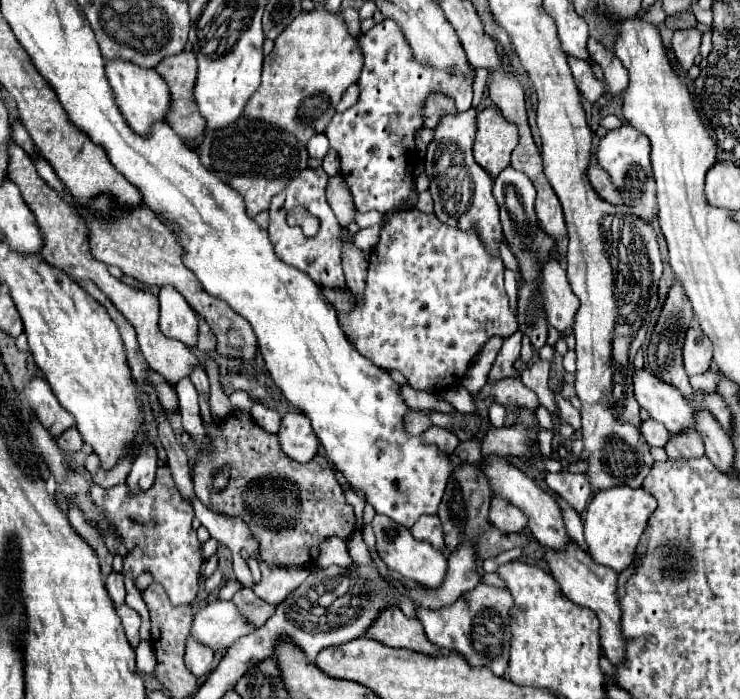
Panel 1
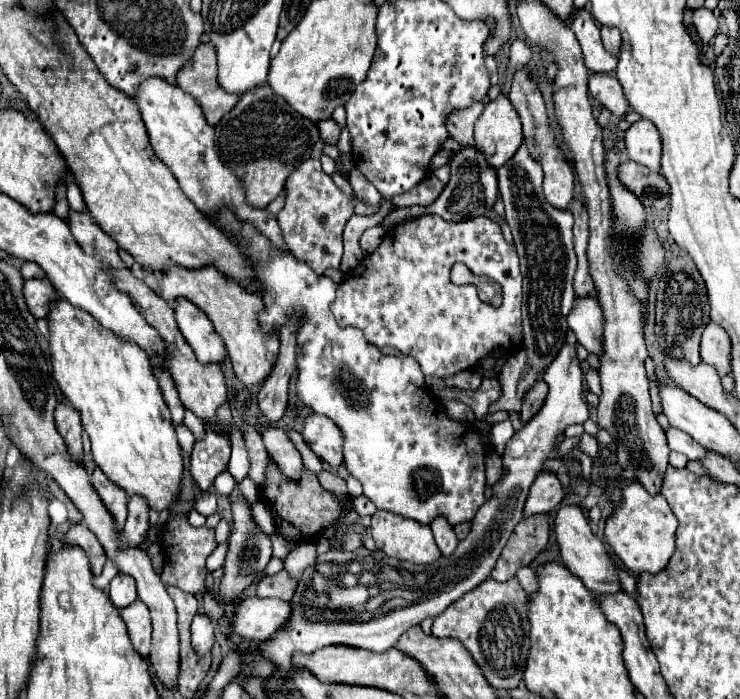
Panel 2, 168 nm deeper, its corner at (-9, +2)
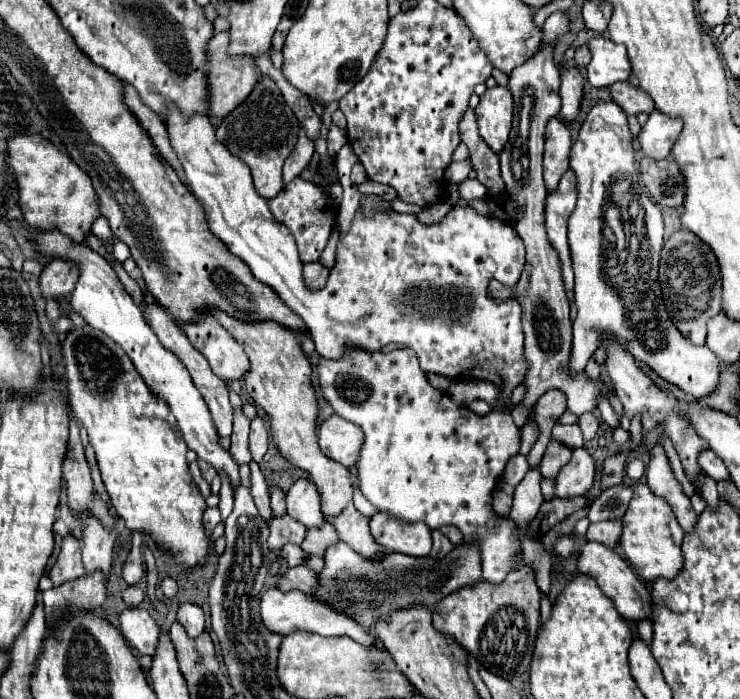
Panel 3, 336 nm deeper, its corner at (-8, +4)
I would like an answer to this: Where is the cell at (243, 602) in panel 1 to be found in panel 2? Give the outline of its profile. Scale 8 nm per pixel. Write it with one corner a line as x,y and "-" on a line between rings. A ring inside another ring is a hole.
279,572
275,576
265,576
257,584
257,596
259,598
281,598
281,600
291,600
295,592
297,580
293,580
289,574

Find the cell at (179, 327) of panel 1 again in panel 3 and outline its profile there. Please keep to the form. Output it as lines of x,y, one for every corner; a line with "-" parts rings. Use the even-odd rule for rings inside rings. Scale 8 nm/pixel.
204,314
194,324
184,324
184,334
190,344
204,354
214,374
218,374
224,382
244,378
250,370
250,362
242,346
216,322
212,314

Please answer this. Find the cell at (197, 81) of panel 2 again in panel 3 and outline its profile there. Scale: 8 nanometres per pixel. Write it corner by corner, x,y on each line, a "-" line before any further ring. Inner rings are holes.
220,32
214,34
214,38
208,42
208,60
210,60
210,112
218,118
228,116
238,104
242,104
254,86
260,80
260,72
250,56
228,56
228,44
230,44
230,34

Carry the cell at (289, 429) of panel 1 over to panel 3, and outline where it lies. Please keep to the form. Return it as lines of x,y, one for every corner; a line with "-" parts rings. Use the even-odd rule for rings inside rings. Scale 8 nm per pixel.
330,416
320,424
320,448
322,452
340,462
346,468
354,468
362,450
362,428
340,416

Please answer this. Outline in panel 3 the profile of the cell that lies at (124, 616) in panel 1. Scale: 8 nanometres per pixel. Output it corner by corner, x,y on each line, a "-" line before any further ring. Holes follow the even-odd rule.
128,608
120,616
120,632
140,654
154,656
160,638
160,626
154,616
142,608

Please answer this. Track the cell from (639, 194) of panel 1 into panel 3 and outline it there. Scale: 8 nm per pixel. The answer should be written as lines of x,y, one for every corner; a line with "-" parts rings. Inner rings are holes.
654,110
640,132
640,146
642,152
654,160
662,160
670,154
678,134
682,130
680,118
670,118
660,110

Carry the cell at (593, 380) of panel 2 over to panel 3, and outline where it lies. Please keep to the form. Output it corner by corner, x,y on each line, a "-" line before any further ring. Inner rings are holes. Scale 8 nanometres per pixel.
600,400
598,410
600,410
600,418
602,418
610,428
618,428
618,426
620,426
620,416
612,410
612,406
610,406
608,400

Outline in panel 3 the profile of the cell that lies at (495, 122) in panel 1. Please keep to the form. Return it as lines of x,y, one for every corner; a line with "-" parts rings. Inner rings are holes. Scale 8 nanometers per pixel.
494,86
480,96
480,104
476,108
478,130
482,140
494,152
500,152
502,146
508,142
512,112
514,112
514,104
512,104
512,94
508,88

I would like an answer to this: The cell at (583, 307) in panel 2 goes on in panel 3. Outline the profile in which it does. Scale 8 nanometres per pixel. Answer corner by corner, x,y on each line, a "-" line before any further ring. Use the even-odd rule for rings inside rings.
604,340
602,346
608,348
608,360
606,360
604,366
606,366
606,372
608,372
610,380
612,380
612,384
614,384
616,396
618,396
620,402
624,404
626,416
632,420
634,416
640,414
640,418
642,418
642,428
644,428
646,432
650,432
650,430
654,430
654,428
662,428
664,436
668,436
670,442
674,444
674,448
676,448
676,452
678,452
678,456
680,456
680,460
682,460
682,466
684,466
686,476
688,476
692,482
698,482
698,484
700,484
700,482
704,480
704,470
698,466
698,456
700,456
700,452
708,450
710,446
708,446
706,440
702,440
702,438
698,436
698,432
694,430
694,426
682,416
678,398
676,398
672,392
668,392
668,390
664,390
664,388
658,388
658,386
652,382
652,378
646,376
646,374
636,366
634,358
632,358
630,354
626,354
626,350
622,350
622,346
618,346
614,340

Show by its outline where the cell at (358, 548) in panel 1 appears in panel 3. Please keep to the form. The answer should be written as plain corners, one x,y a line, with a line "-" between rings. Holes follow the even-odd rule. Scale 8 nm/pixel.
324,522
320,528
308,528
304,542
300,544
300,548
308,554
324,554
326,548
330,544
334,544
338,540
338,534
334,530
332,524

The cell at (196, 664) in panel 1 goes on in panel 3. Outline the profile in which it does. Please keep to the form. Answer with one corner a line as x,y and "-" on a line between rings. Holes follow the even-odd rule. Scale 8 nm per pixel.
182,602
178,606
178,616
176,622
180,622
190,638
196,638
198,634
204,632
204,612
198,604
192,602

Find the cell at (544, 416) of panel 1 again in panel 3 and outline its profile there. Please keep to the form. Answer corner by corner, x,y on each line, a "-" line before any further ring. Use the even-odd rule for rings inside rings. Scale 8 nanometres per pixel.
576,448
572,452
570,462
556,478
556,496
558,498
572,498
586,494
596,476
596,462
586,448

